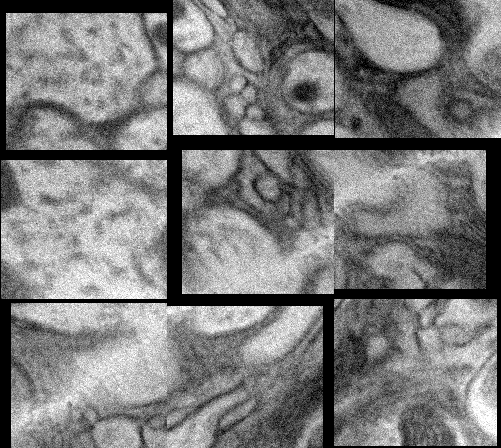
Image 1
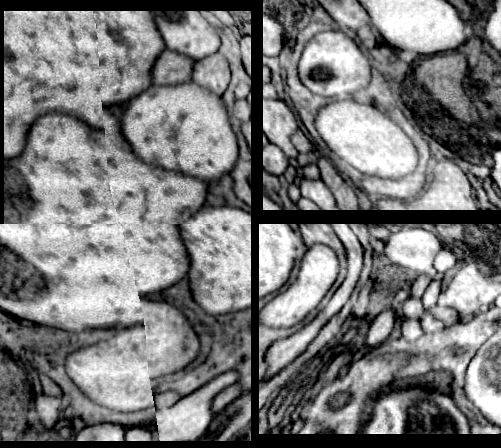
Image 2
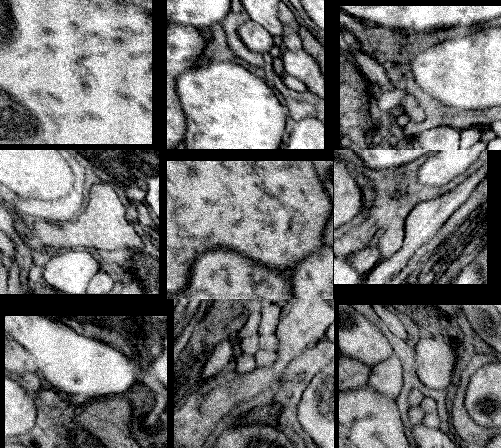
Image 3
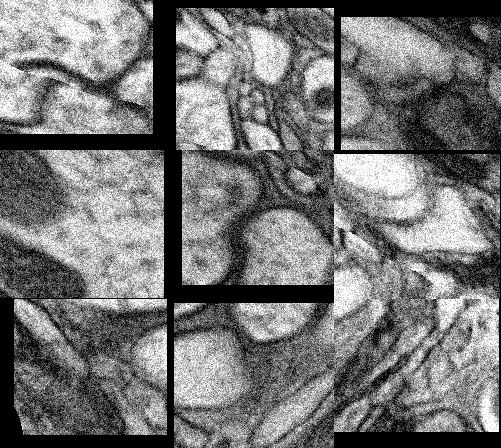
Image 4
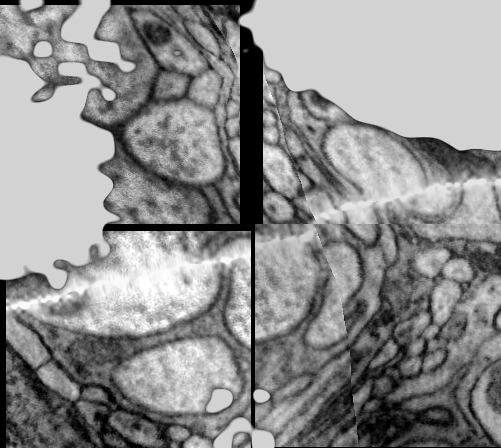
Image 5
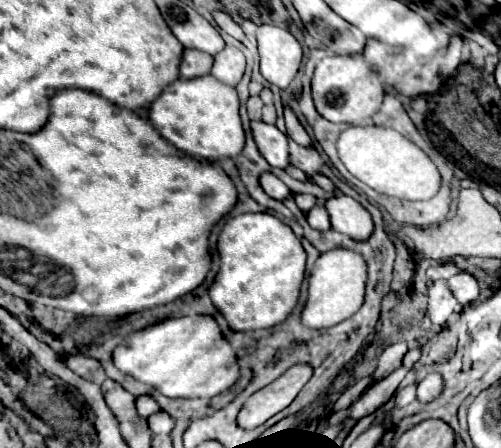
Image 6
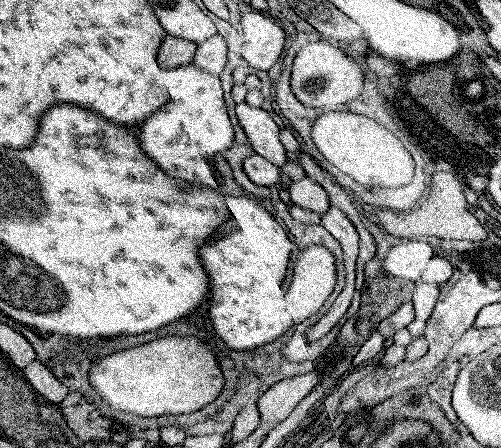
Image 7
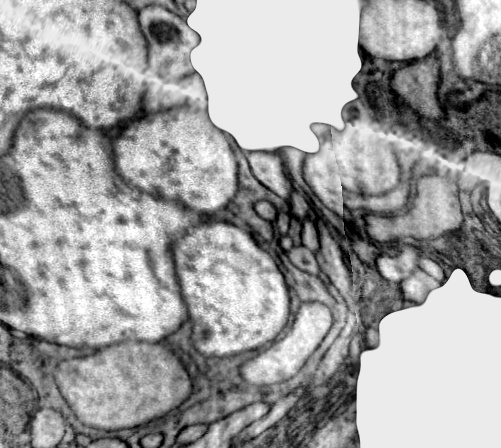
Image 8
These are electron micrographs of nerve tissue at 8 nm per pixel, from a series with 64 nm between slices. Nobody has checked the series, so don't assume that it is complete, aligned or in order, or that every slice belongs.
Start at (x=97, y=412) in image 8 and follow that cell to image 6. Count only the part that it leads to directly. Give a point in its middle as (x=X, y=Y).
(x=186, y=357)

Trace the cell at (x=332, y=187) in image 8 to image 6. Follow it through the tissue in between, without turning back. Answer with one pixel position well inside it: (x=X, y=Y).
(x=387, y=161)

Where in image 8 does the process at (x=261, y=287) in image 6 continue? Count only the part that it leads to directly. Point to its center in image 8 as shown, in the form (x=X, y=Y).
(x=238, y=300)

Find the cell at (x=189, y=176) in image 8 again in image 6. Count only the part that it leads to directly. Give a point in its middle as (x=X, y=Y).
(x=202, y=117)

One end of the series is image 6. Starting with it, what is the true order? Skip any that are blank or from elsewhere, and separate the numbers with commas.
6, 4, 5, 7, 3, 2, 1, 8

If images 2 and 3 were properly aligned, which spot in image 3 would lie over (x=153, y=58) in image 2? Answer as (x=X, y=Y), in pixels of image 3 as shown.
(x=317, y=221)

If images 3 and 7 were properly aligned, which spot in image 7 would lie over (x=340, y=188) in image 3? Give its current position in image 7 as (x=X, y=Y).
(x=195, y=369)

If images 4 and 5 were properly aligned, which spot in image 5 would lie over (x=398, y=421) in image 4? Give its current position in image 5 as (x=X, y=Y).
(x=395, y=415)

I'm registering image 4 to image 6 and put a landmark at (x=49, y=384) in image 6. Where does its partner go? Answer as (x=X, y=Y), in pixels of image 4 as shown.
(x=78, y=379)

